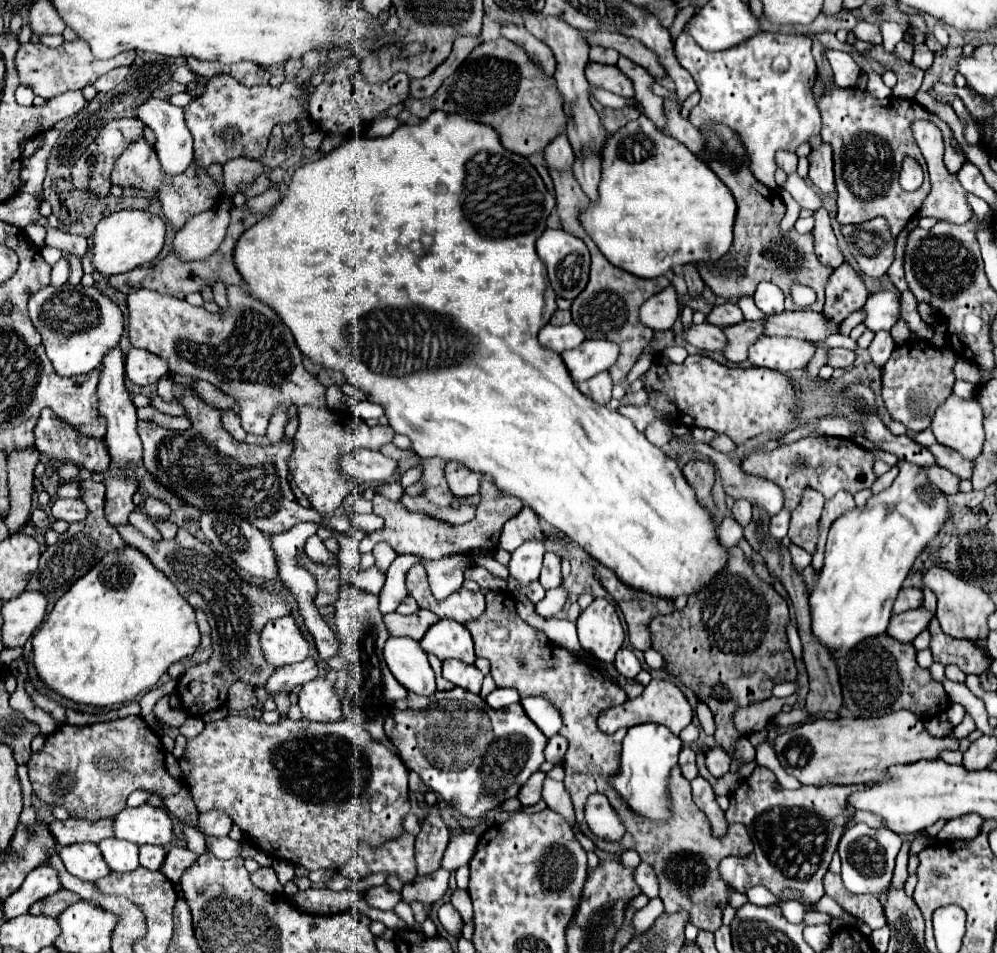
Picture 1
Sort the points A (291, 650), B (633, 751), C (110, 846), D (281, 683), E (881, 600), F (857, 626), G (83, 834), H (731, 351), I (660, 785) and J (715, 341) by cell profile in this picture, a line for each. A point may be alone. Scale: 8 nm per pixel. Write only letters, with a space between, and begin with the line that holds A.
A
B I
C
D
E F
G
H
J

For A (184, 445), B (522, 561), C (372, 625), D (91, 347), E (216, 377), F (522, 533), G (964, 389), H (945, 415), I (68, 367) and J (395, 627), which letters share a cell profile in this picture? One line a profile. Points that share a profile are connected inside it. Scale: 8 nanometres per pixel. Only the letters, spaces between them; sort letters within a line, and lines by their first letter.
A
B
C
D I
E
F
G
H
J

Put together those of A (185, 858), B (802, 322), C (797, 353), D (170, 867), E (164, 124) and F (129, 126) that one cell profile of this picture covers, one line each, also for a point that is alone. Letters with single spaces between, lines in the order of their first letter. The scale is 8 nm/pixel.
A D
B
C
E
F

